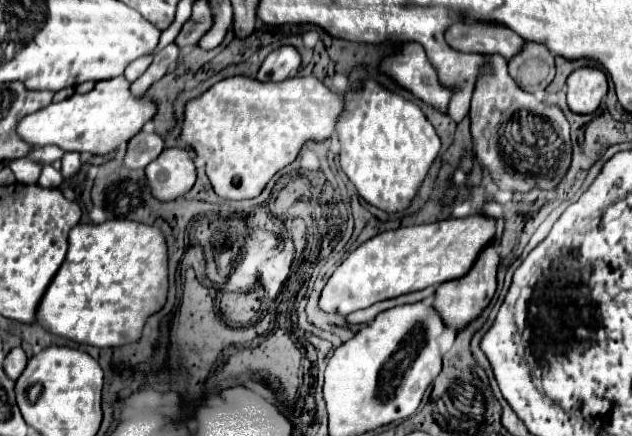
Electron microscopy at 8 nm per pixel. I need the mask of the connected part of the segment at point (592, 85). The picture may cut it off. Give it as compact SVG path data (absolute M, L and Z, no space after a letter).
M598 65L576 69L568 81L568 107L574 113L592 113L608 91L608 77Z

